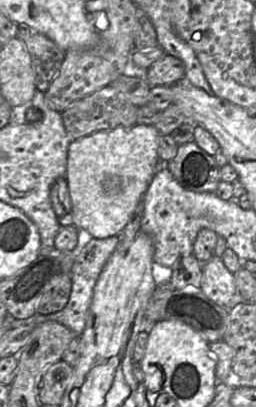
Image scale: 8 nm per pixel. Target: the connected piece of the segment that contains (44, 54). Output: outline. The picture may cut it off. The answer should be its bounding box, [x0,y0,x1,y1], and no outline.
[16,26,66,93]

